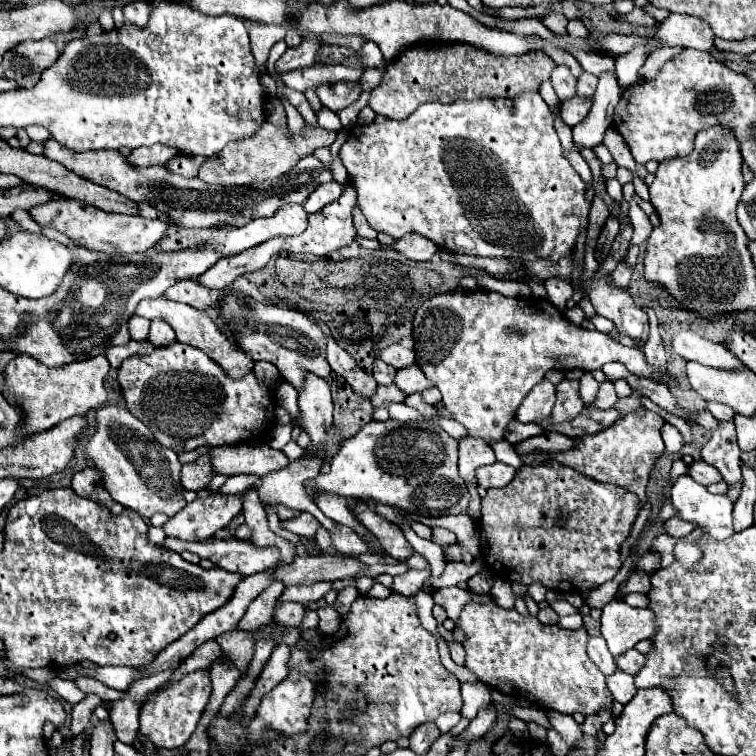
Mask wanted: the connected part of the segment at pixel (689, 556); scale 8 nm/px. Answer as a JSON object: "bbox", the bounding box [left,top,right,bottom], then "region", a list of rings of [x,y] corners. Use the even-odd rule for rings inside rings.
{"bbox":[673,542,701,568],"region":[[[677,542],[673,554],[675,562],[679,562],[685,568],[691,568],[701,560],[701,548],[697,542]]]}

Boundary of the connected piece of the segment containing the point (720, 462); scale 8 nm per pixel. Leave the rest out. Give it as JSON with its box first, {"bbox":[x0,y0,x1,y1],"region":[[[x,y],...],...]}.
{"bbox":[703,420,741,486],"region":[[[733,420],[719,422],[719,426],[713,430],[711,440],[703,446],[703,460],[711,466],[715,466],[723,480],[733,486],[741,484],[741,450],[737,446],[737,434]]]}

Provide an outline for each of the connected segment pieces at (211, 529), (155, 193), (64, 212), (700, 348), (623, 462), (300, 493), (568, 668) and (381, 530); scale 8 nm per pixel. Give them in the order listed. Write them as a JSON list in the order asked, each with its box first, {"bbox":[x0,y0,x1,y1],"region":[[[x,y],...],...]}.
[{"bbox":[163,494,243,540],"region":[[[211,494],[207,498],[195,498],[193,502],[189,502],[177,516],[169,518],[163,526],[163,530],[167,532],[167,536],[175,536],[181,540],[209,540],[213,538],[213,534],[225,526],[229,526],[229,522],[241,512],[243,508],[243,494]]]},{"bbox":[43,138,333,228],"region":[[[49,138],[43,142],[45,152],[43,156],[63,164],[67,170],[101,184],[105,188],[111,188],[119,192],[121,196],[133,200],[133,202],[149,202],[157,212],[169,216],[169,220],[183,228],[211,228],[211,226],[241,226],[247,224],[253,218],[259,216],[273,216],[283,204],[293,202],[301,204],[317,186],[329,182],[333,176],[331,172],[315,158],[305,156],[301,158],[291,172],[285,176],[265,180],[259,186],[247,184],[247,186],[221,186],[221,184],[207,184],[201,178],[185,178],[169,172],[167,166],[149,166],[149,168],[137,168],[127,162],[127,158],[119,150],[89,150],[89,152],[73,152],[69,148],[63,148],[57,140]]]},{"bbox":[29,200,169,252],"region":[[[65,200],[65,202],[47,202],[37,206],[37,210],[29,212],[33,220],[39,226],[55,226],[59,232],[75,240],[77,244],[91,248],[91,250],[103,250],[103,252],[145,252],[151,246],[155,246],[165,232],[169,230],[169,224],[155,218],[141,218],[141,216],[125,216],[125,214],[107,214],[103,210],[97,210],[95,206],[87,206],[79,200]]]},{"bbox":[671,330,743,368],"region":[[[681,330],[673,336],[671,342],[673,350],[685,358],[685,360],[695,360],[699,364],[705,366],[713,366],[713,368],[739,368],[743,366],[723,344],[715,344],[703,336],[699,336],[693,330]]]},{"bbox":[545,410,665,510],"region":[[[645,410],[645,414],[625,414],[619,420],[615,420],[609,428],[597,432],[597,434],[587,434],[575,440],[575,448],[569,452],[555,452],[549,454],[545,460],[557,460],[565,466],[571,466],[577,472],[583,472],[585,476],[591,476],[599,482],[611,482],[617,486],[623,486],[625,490],[637,494],[639,498],[639,510],[645,506],[645,486],[649,480],[649,474],[657,462],[657,458],[663,454],[663,440],[661,440],[661,426],[665,420],[651,412]]]},{"bbox":[253,424,343,530],"region":[[[329,424],[329,428],[327,428],[327,444],[323,444],[319,450],[315,450],[315,452],[311,452],[311,454],[305,454],[305,456],[299,458],[299,460],[289,462],[289,466],[277,470],[277,472],[269,472],[269,474],[261,476],[259,482],[253,484],[253,490],[257,490],[257,494],[259,494],[259,498],[261,498],[261,504],[263,504],[263,506],[283,504],[283,506],[287,506],[287,508],[291,508],[291,510],[309,512],[309,514],[313,514],[313,516],[319,520],[319,524],[321,524],[325,530],[329,530],[329,528],[333,526],[331,520],[317,508],[317,504],[315,504],[313,500],[309,500],[309,496],[305,494],[305,486],[303,486],[303,482],[319,474],[323,462],[329,462],[329,460],[331,460],[331,456],[335,454],[335,450],[339,450],[341,442],[343,442],[341,428],[337,428],[335,424]]]},{"bbox":[457,602,613,714],"region":[[[495,602],[489,604],[467,604],[457,620],[457,628],[465,634],[465,666],[479,678],[479,682],[503,692],[505,696],[517,700],[529,700],[533,706],[543,710],[557,710],[563,714],[595,714],[603,708],[613,706],[611,692],[605,686],[605,674],[589,660],[587,648],[587,632],[581,630],[563,630],[557,626],[541,624],[537,618],[523,618],[515,610],[505,610]]]},{"bbox":[353,502,413,560],"region":[[[357,502],[353,506],[353,512],[361,524],[365,524],[379,540],[383,550],[391,554],[397,560],[405,560],[413,554],[413,548],[409,548],[409,542],[405,540],[403,532],[383,516],[379,516],[375,510],[371,510],[365,502]]]}]

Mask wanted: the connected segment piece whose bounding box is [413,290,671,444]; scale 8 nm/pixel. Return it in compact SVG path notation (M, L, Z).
M453 290L437 294L421 304L413 320L415 356L417 366L443 394L443 404L451 418L467 428L469 438L481 438L483 442L499 442L505 438L507 424L515 418L515 410L527 392L545 376L547 370L597 370L607 362L621 362L631 374L639 378L659 378L661 384L669 386L671 374L651 366L639 348L627 348L599 330L585 330L573 326L551 302L541 298L507 298L497 292L483 290Z

